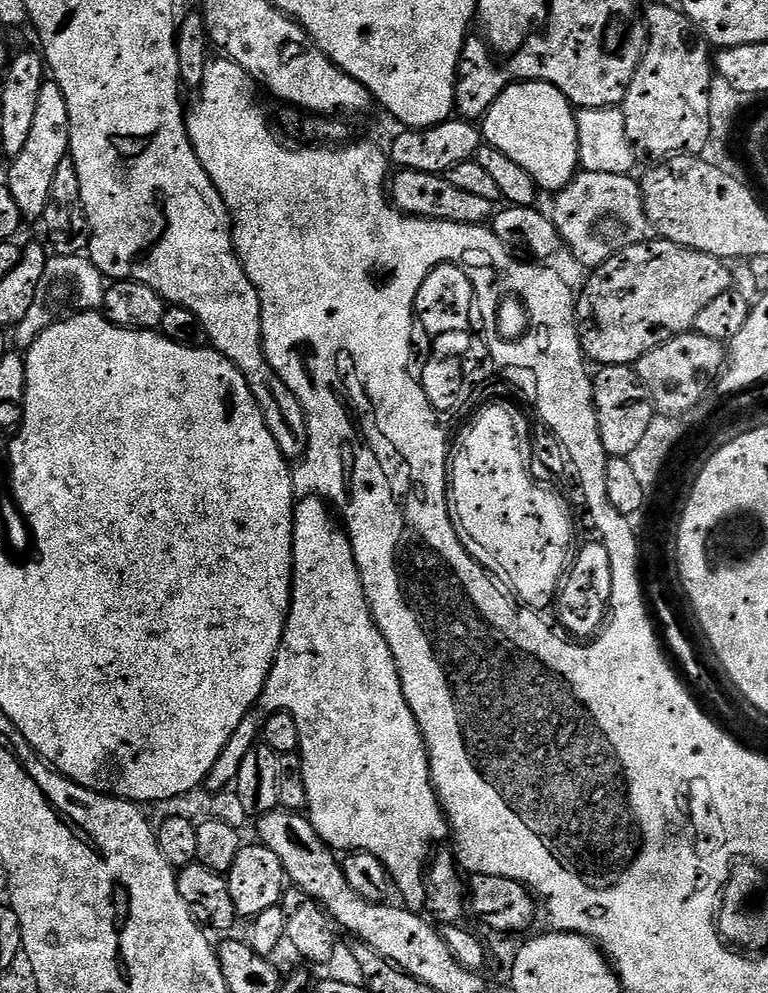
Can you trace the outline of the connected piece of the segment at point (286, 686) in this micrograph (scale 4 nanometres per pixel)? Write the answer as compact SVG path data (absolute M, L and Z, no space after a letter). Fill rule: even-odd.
M320 498L301 499L294 509L294 603L288 611L288 627L280 643L278 659L274 662L272 674L266 678L262 708L265 708L265 713L268 714L287 710L291 716L296 717L298 730L302 733L302 759L306 794L310 798L310 819L312 825L320 829L320 837L323 838L324 843L329 846L344 844L345 853L375 852L376 857L390 869L391 883L396 886L400 884L401 905L412 913L422 914L426 910L424 880L426 865L434 852L432 844L449 839L448 818L441 809L436 788L432 784L432 771L428 761L428 750L424 746L424 735L406 702L406 694L400 685L400 675L398 666L394 662L394 654L390 654L390 646L386 646L386 638L382 638L382 630L376 628L374 618L368 611L368 599L360 581L356 559L352 553L352 543L348 541L348 533L334 519L333 509Z

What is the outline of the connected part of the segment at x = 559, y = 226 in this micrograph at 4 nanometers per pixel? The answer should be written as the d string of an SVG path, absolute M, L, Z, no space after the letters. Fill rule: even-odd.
M580 170L553 200L550 215L560 239L586 270L597 268L613 254L614 246L611 246L607 236L596 230L596 226L608 220L620 224L624 230L624 244L640 244L642 241L655 239L653 224L645 214L639 181L631 175Z

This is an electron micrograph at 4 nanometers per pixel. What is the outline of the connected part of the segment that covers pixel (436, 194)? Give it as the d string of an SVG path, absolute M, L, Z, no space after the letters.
M401 168L391 173L386 191L393 208L406 216L417 216L423 220L441 220L462 226L484 226L494 215L493 201L453 186L443 175L435 176L418 170Z

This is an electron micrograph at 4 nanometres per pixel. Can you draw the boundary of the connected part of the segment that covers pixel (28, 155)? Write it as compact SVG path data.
M45 79L42 90L38 94L38 107L34 113L34 122L27 138L26 146L22 146L22 154L11 157L8 168L8 180L6 186L10 194L18 202L18 210L22 210L25 221L43 221L46 202L50 202L50 186L54 182L54 174L63 160L69 159L72 147L72 110L66 106L66 94L56 85L55 79Z

